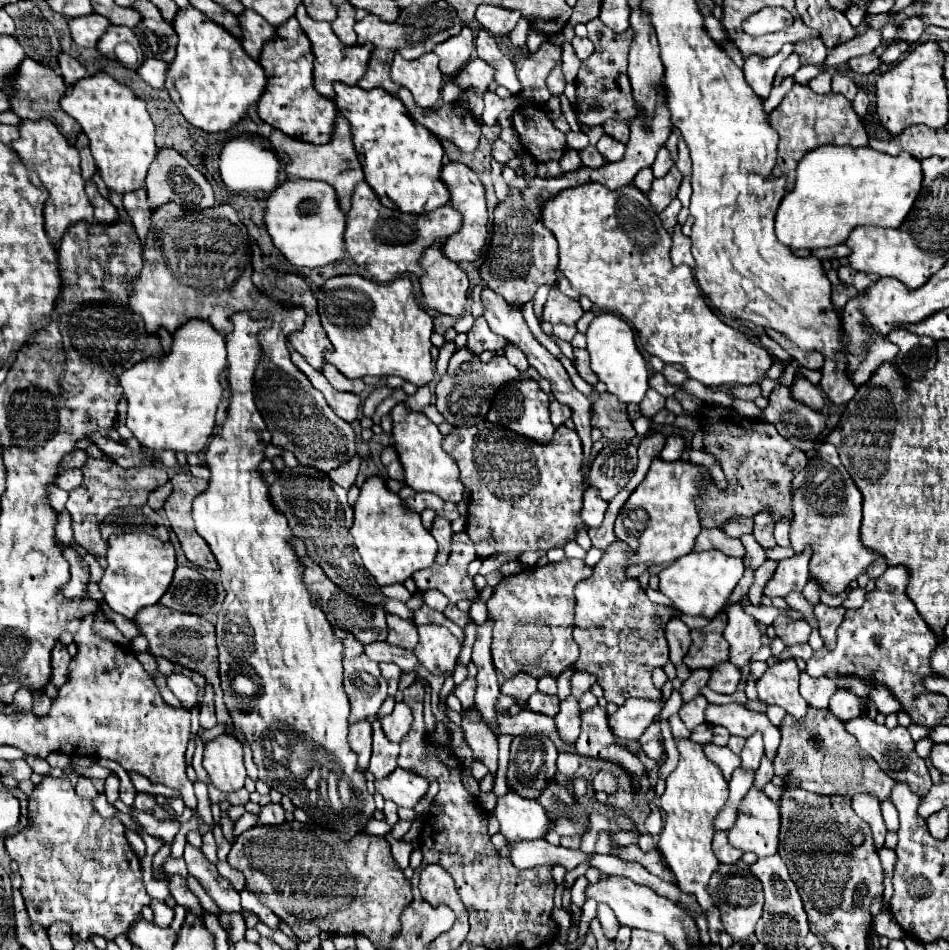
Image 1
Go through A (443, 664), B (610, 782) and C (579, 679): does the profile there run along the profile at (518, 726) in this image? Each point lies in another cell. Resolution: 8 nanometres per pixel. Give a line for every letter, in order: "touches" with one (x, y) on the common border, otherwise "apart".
A: apart
B: apart
C: apart

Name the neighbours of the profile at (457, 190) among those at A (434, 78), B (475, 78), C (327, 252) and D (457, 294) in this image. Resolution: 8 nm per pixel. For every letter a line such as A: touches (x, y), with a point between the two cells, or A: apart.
A: apart
B: apart
C: apart
D: touches (448, 257)

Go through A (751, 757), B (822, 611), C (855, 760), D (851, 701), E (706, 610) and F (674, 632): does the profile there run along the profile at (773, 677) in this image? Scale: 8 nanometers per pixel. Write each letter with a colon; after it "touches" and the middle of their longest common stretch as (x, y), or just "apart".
A: apart
B: apart
C: touches (795, 717)
D: apart
E: apart
F: apart

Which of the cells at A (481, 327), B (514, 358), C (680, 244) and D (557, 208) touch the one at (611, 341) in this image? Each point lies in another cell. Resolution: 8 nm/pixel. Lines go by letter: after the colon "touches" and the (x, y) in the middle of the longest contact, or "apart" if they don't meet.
A: apart
B: apart
C: apart
D: touches (621, 317)

